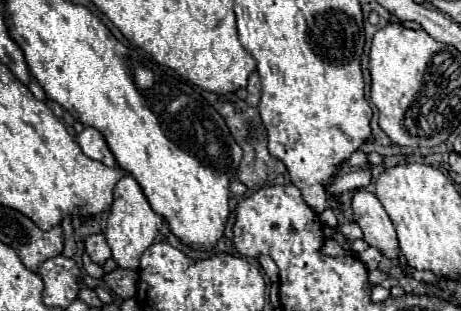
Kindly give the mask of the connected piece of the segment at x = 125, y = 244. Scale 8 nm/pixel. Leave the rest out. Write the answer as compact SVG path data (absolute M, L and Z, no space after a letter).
M129 174L123 176L115 186L115 200L113 200L109 220L107 220L107 230L105 230L105 238L107 238L107 244L109 244L111 252L113 252L113 260L121 268L137 270L141 254L153 244L161 224L163 224L163 218L157 216L151 210L141 186Z

